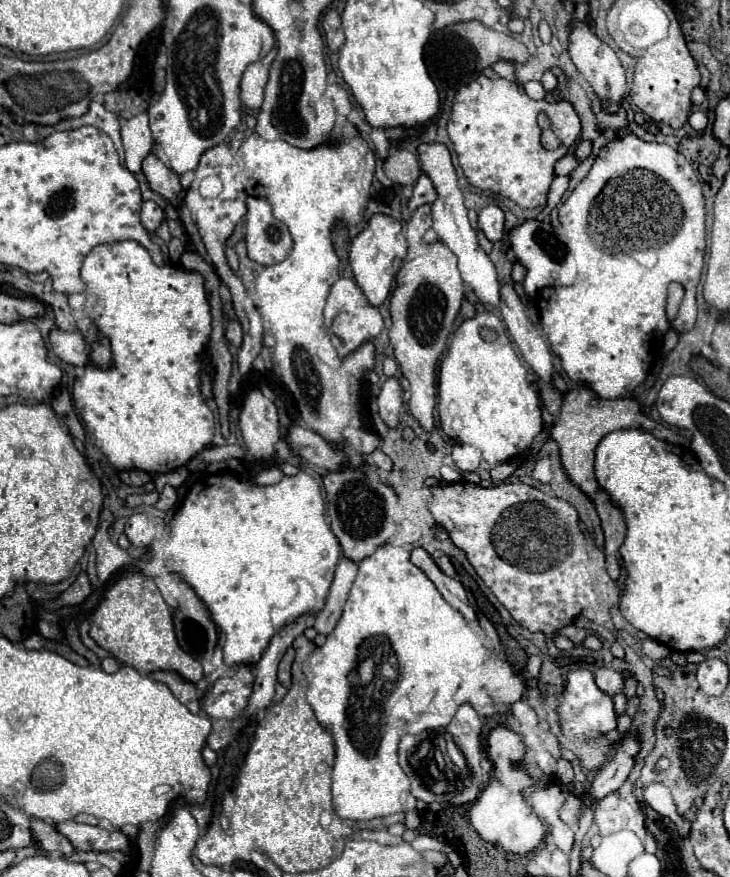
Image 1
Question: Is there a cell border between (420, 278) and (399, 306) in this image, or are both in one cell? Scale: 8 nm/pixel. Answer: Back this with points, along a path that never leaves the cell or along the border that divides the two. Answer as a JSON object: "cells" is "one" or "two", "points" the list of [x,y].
{"cells":"one","points":[[409,292]]}

